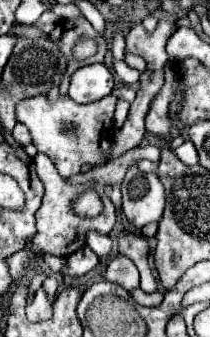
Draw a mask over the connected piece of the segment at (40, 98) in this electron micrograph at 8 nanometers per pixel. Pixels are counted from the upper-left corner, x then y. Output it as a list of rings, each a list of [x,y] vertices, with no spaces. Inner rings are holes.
[[[36,95],[22,99],[22,103],[16,105],[16,117],[28,127],[36,149],[54,161],[60,175],[76,175],[84,163],[102,165],[102,155],[106,153],[106,147],[110,147],[114,131],[114,105],[114,95],[88,105],[78,105],[68,95],[60,95],[56,101],[50,101],[46,95]]]

